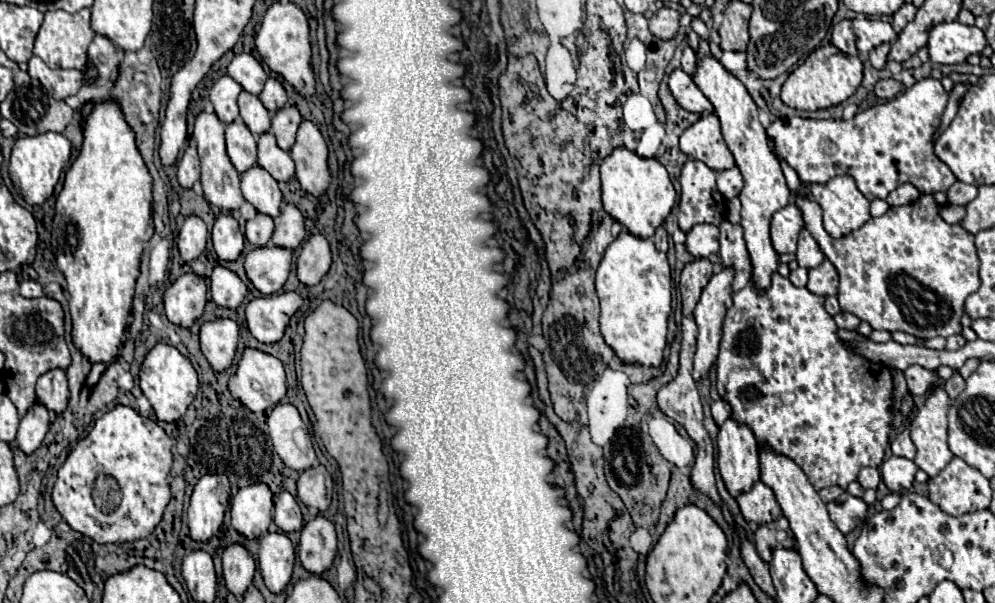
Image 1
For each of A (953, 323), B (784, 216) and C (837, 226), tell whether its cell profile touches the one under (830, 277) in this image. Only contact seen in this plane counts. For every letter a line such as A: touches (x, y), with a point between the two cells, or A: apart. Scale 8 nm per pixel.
A: touches (837, 274)
B: apart
C: apart

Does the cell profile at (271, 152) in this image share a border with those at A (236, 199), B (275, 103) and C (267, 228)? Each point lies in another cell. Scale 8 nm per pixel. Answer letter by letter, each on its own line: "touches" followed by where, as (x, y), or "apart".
A: apart
B: apart
C: apart

